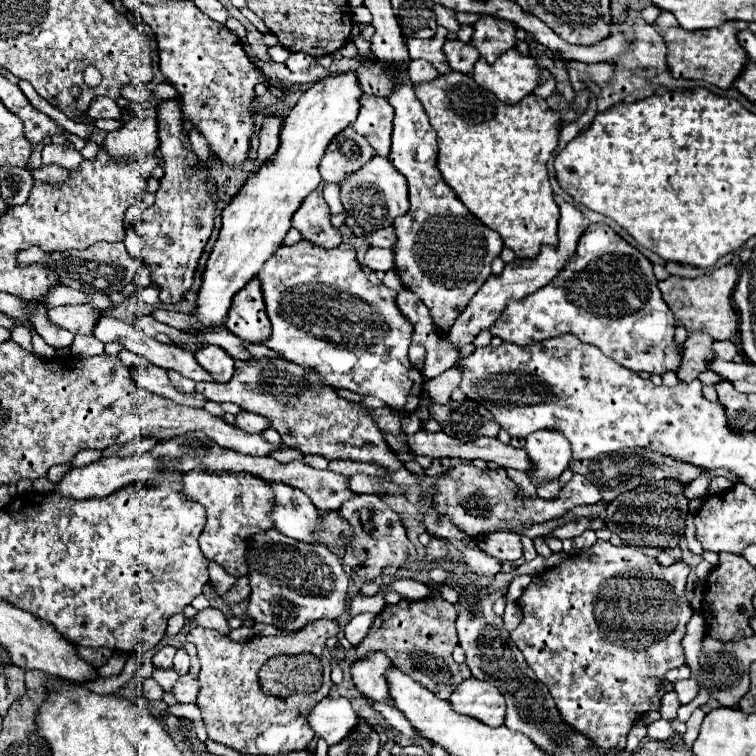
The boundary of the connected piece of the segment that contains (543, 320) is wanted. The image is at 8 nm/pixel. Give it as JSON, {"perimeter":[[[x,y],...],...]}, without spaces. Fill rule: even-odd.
{"perimeter":[[[590,224],[578,240],[578,274],[570,276],[564,284],[546,284],[544,288],[536,290],[534,294],[526,296],[520,302],[510,302],[502,316],[490,328],[492,336],[502,338],[504,342],[514,342],[520,346],[536,344],[546,338],[574,334],[580,342],[594,344],[600,348],[602,354],[616,360],[618,364],[640,372],[646,370],[650,374],[664,374],[668,370],[680,368],[680,352],[674,344],[674,316],[668,312],[656,276],[652,274],[650,260],[640,254],[634,246],[630,246],[624,238],[620,238],[610,226],[606,224]]]}

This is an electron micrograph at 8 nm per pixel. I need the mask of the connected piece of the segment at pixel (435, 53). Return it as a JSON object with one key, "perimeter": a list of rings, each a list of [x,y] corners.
{"perimeter":[[[438,26],[438,31],[429,39],[409,38],[408,50],[410,50],[410,56],[412,60],[416,58],[422,58],[422,60],[428,60],[432,62],[440,74],[444,72],[450,72],[450,64],[446,64],[446,56],[442,50],[442,46],[447,39],[448,30],[442,26]]]}

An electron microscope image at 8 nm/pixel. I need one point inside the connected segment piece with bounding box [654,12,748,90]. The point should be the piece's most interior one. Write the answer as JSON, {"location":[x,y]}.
{"location":[714,55]}

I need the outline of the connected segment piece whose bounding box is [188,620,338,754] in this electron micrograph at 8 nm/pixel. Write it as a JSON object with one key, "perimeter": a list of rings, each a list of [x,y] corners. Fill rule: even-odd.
{"perimeter":[[[316,620],[292,632],[276,636],[252,636],[246,642],[232,642],[228,636],[210,628],[192,628],[188,642],[198,648],[200,660],[200,694],[198,704],[208,728],[208,736],[220,744],[226,744],[240,754],[290,754],[306,750],[314,738],[308,728],[306,716],[310,708],[328,696],[332,688],[330,662],[324,658],[326,640],[338,634],[336,620]],[[284,652],[312,652],[324,664],[324,684],[318,692],[294,692],[286,698],[262,692],[258,672],[264,662]]]}

